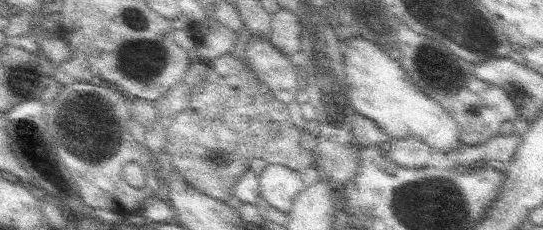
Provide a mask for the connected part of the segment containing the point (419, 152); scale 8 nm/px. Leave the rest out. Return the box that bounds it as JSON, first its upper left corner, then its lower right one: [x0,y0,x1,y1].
[390,138,430,168]

